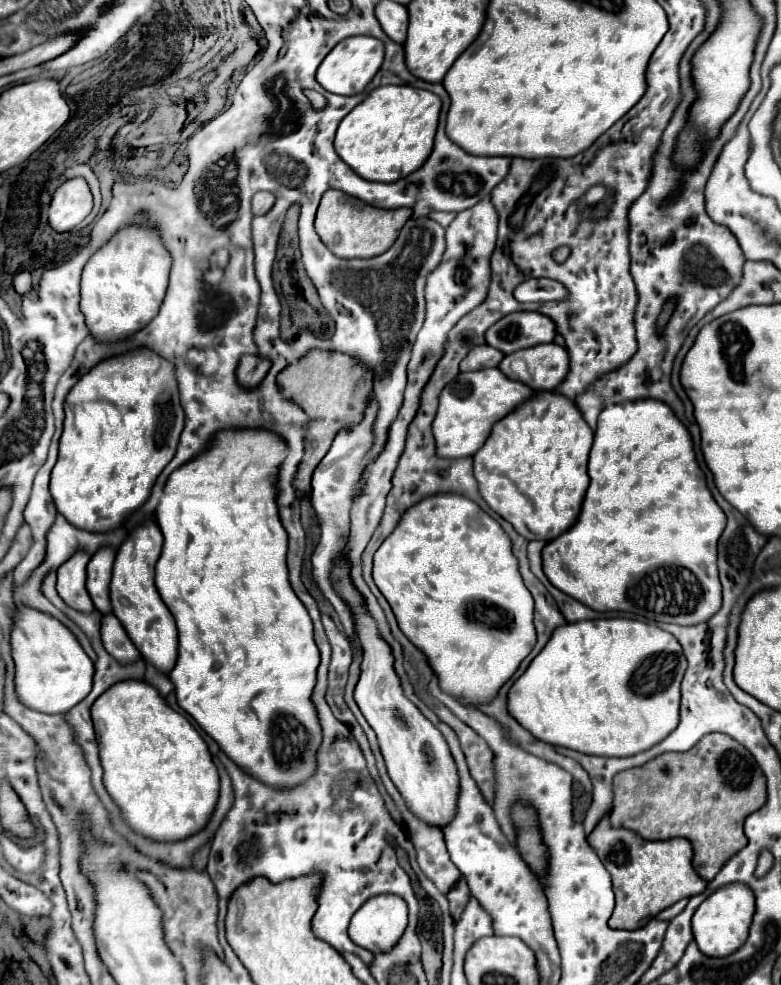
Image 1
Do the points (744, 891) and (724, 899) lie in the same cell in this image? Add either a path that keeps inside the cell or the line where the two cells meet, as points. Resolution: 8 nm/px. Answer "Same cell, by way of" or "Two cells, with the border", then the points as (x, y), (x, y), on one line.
Same cell, by way of (730, 902)

